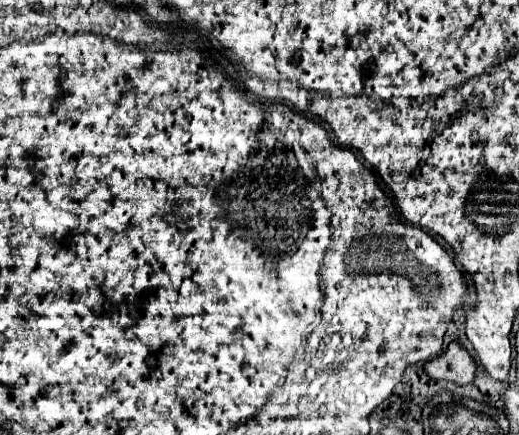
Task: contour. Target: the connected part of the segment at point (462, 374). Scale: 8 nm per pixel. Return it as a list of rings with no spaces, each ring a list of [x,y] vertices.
[[[450,343],[440,357],[434,357],[424,363],[424,371],[436,381],[468,385],[474,379],[476,363],[460,343]]]

